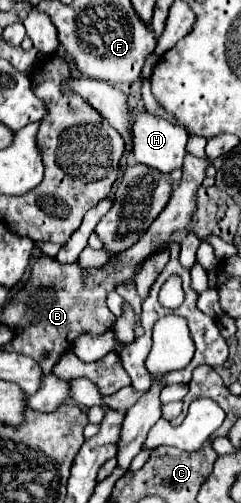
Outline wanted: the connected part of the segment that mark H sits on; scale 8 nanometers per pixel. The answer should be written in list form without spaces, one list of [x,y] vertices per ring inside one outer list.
[[[137,108],[133,114],[133,160],[141,162],[141,164],[149,164],[151,168],[157,168],[165,174],[171,174],[175,168],[183,166],[183,158],[185,158],[185,144],[187,144],[187,132],[183,128],[179,128],[177,124],[171,124],[169,120],[155,116],[147,110]]]

